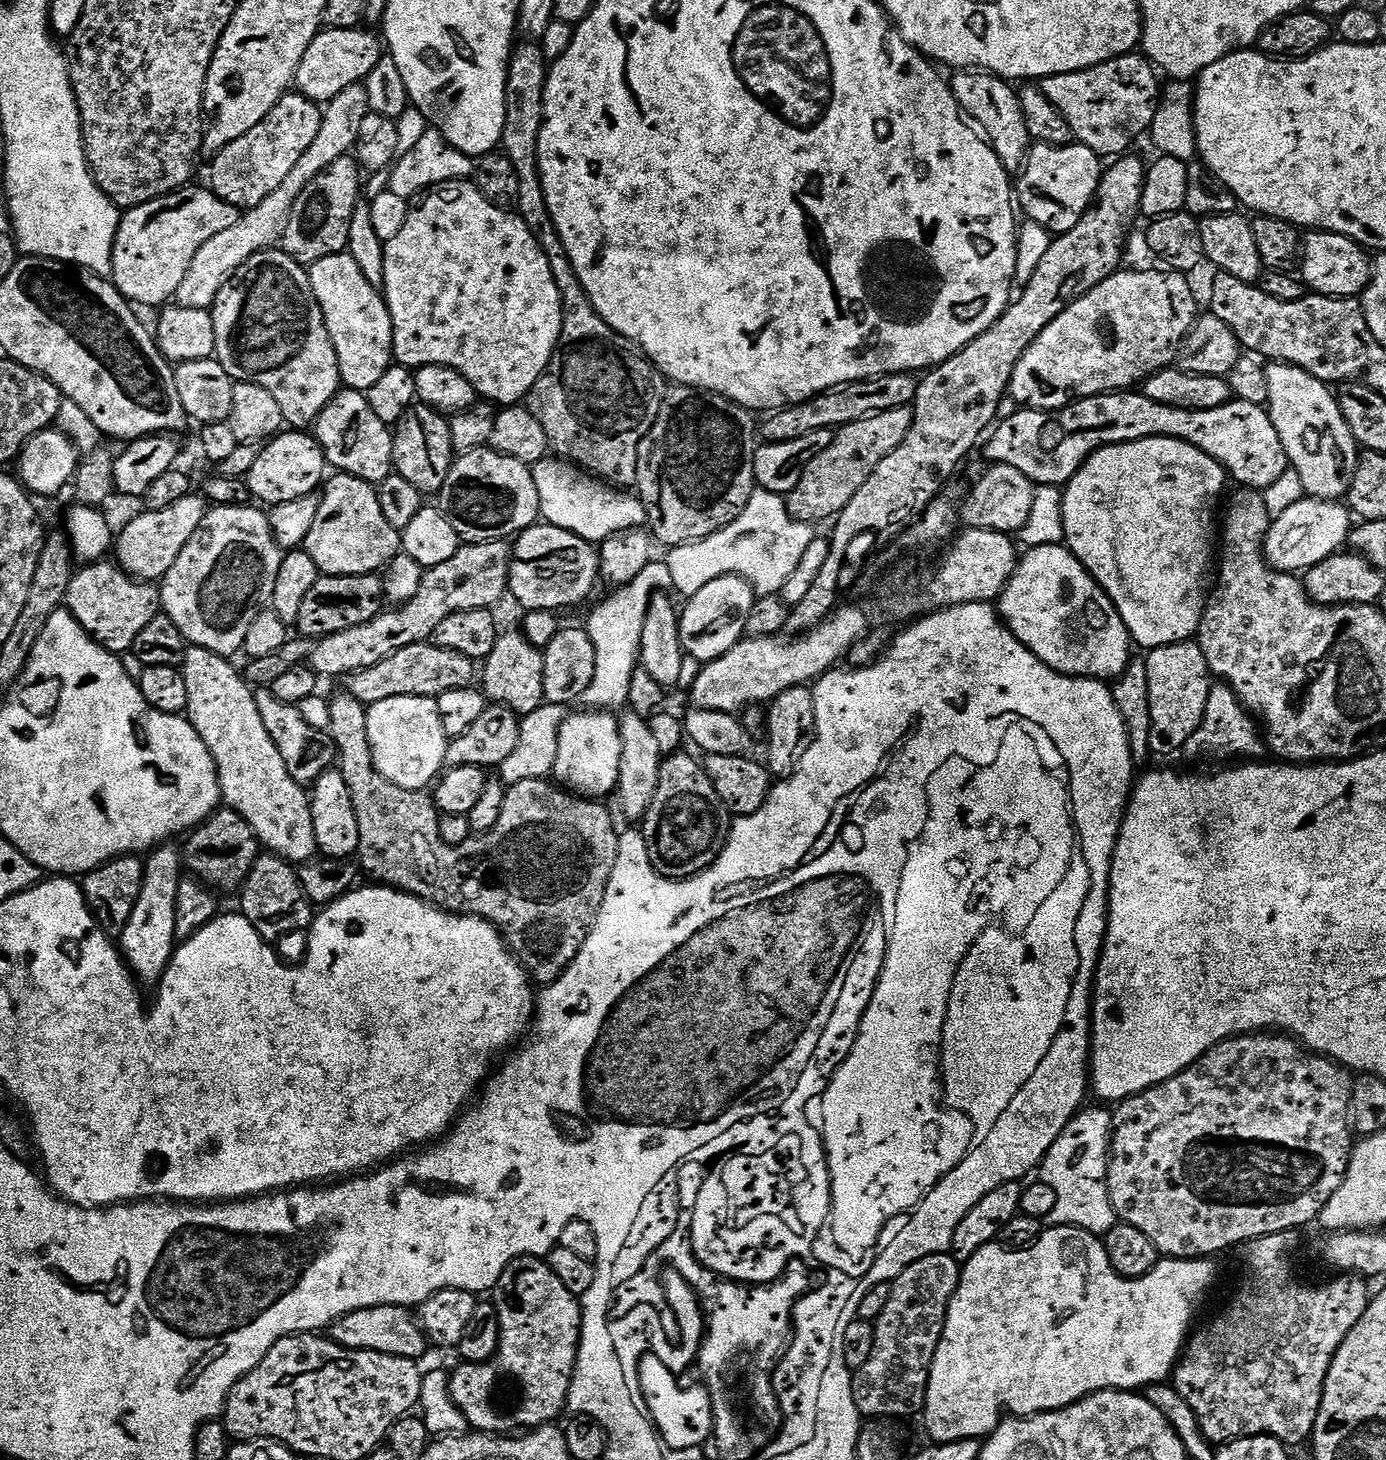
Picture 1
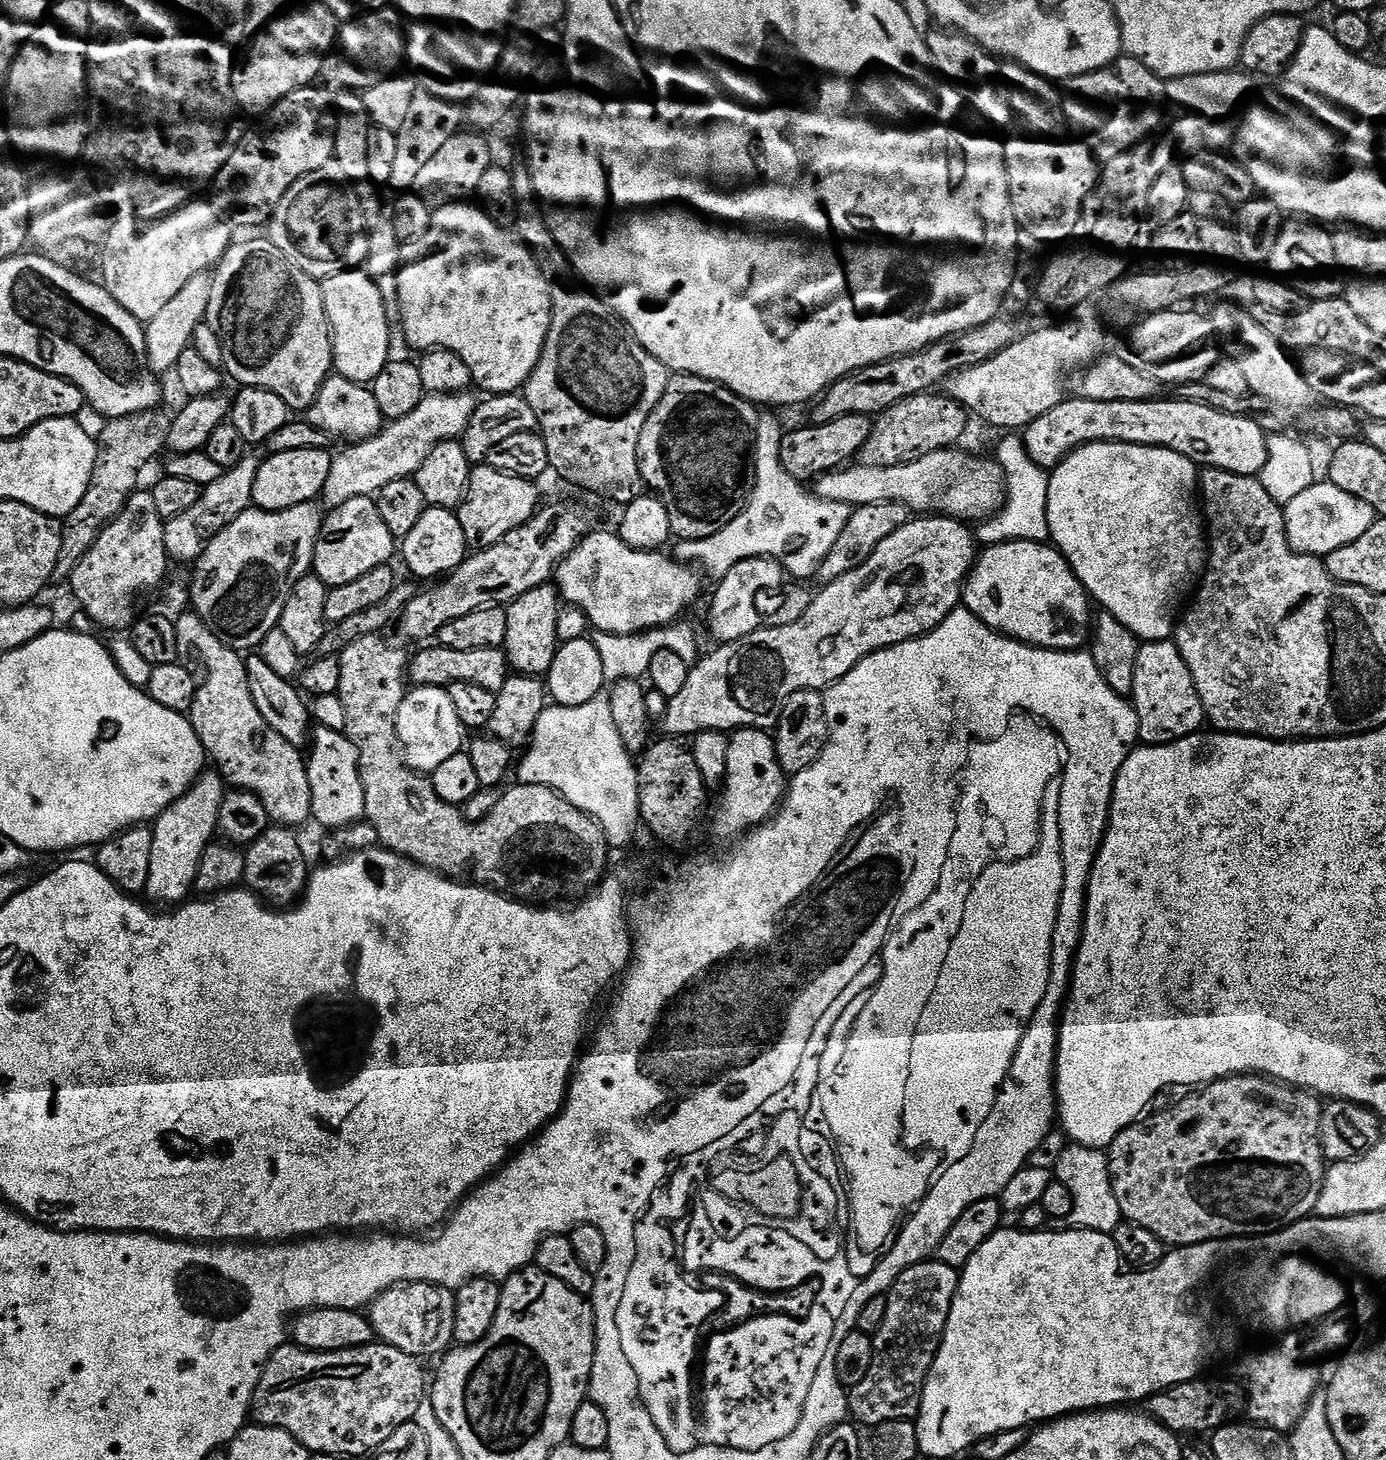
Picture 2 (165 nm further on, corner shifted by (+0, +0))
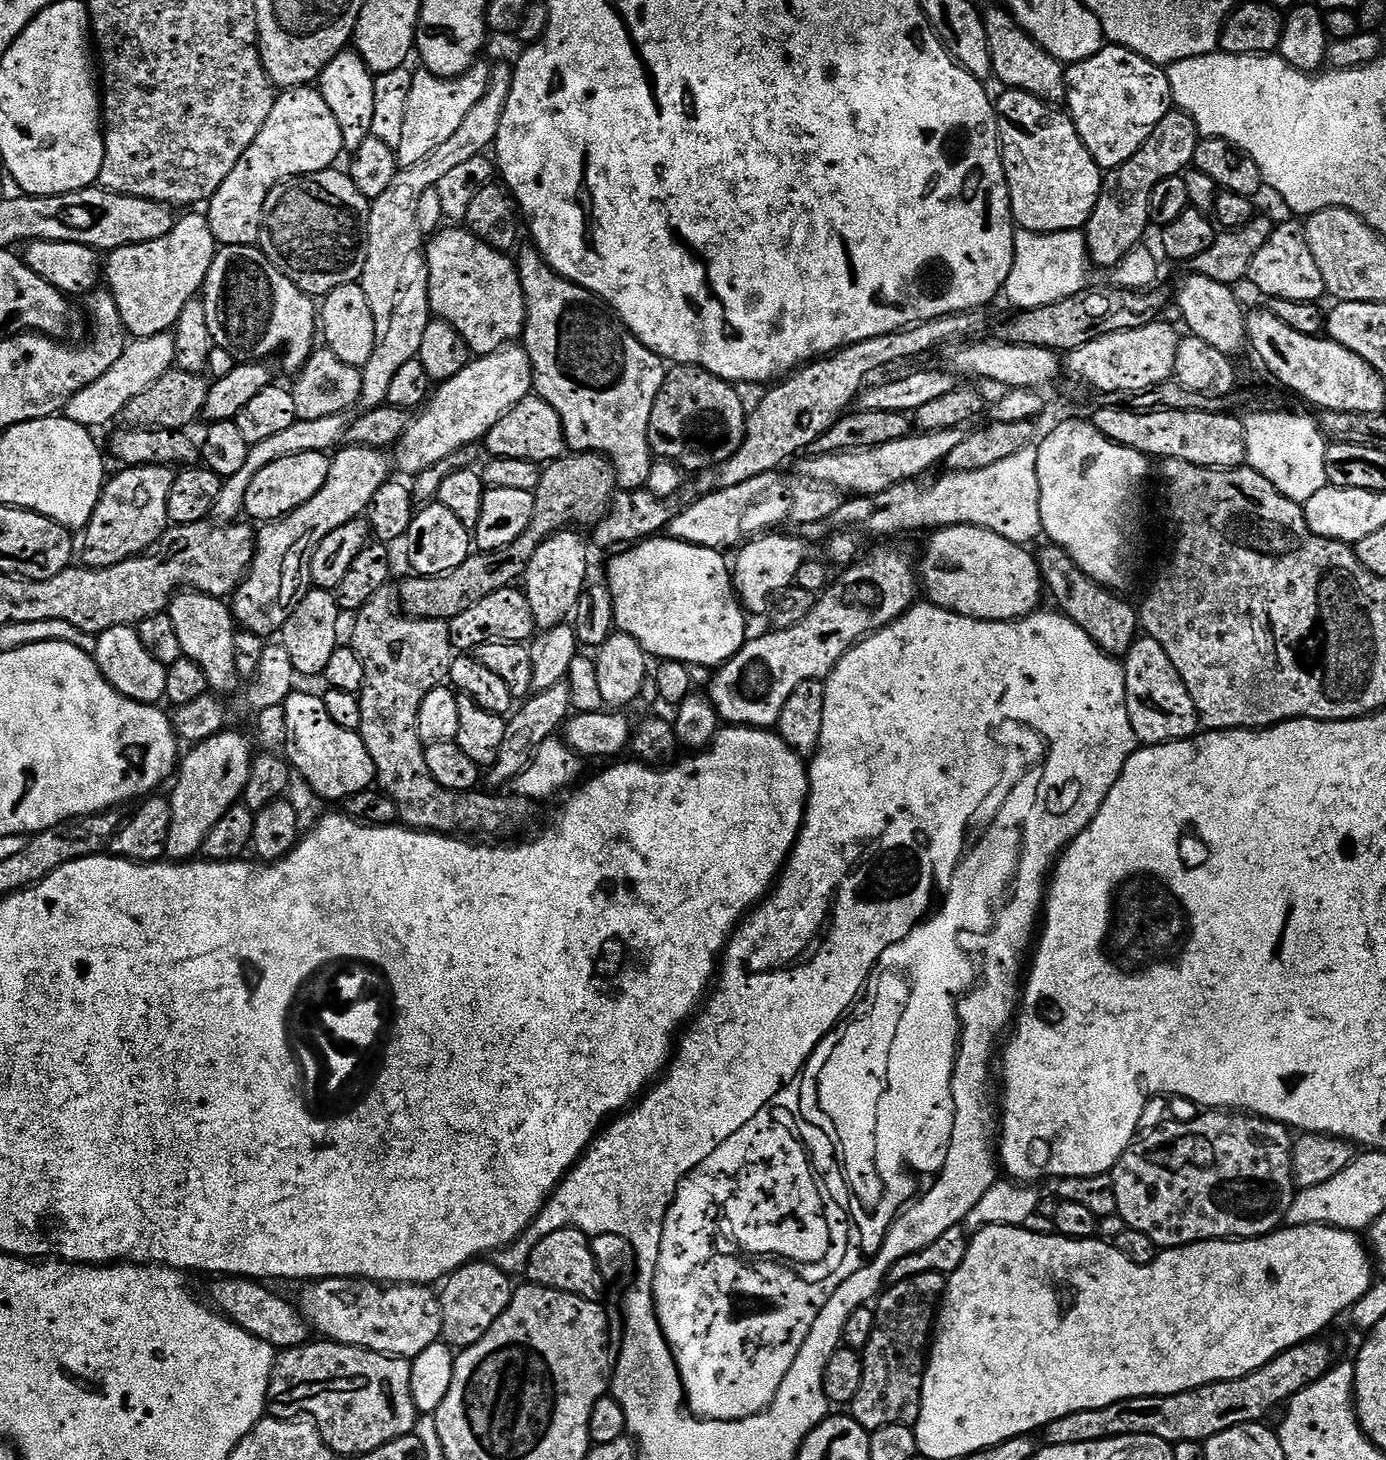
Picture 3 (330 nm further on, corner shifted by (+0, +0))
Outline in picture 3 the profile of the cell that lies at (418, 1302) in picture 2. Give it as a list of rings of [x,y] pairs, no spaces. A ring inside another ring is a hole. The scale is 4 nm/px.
[[[355,1278],[347,1280],[315,1281],[298,1299],[300,1315],[308,1321],[313,1333],[321,1332],[325,1341],[334,1344],[349,1344],[355,1348],[366,1348],[369,1352],[377,1352],[383,1356],[397,1358],[413,1358],[420,1356],[435,1340],[441,1339],[442,1310],[440,1297],[431,1287],[422,1284],[398,1284],[381,1287],[376,1282],[365,1282]]]

